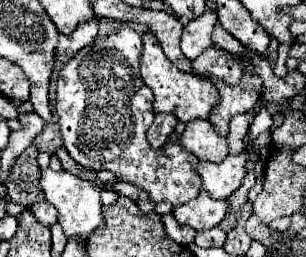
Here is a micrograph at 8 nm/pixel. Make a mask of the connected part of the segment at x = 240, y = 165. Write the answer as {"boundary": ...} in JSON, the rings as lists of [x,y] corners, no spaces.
{"boundary":[[[242,152],[238,156],[226,156],[224,162],[198,162],[196,170],[202,178],[204,190],[212,198],[226,200],[234,190],[240,188],[244,176],[246,176],[246,160],[248,154]]]}

